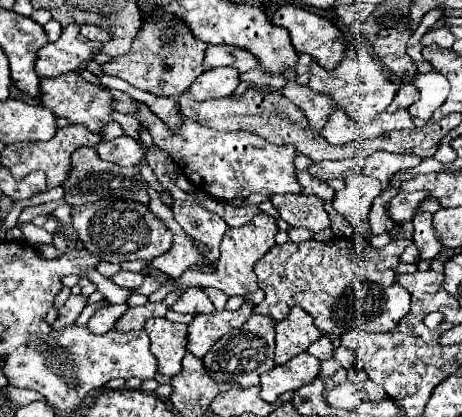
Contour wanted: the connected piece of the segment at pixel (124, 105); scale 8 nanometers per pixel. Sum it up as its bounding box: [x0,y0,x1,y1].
[110,89,137,115]

